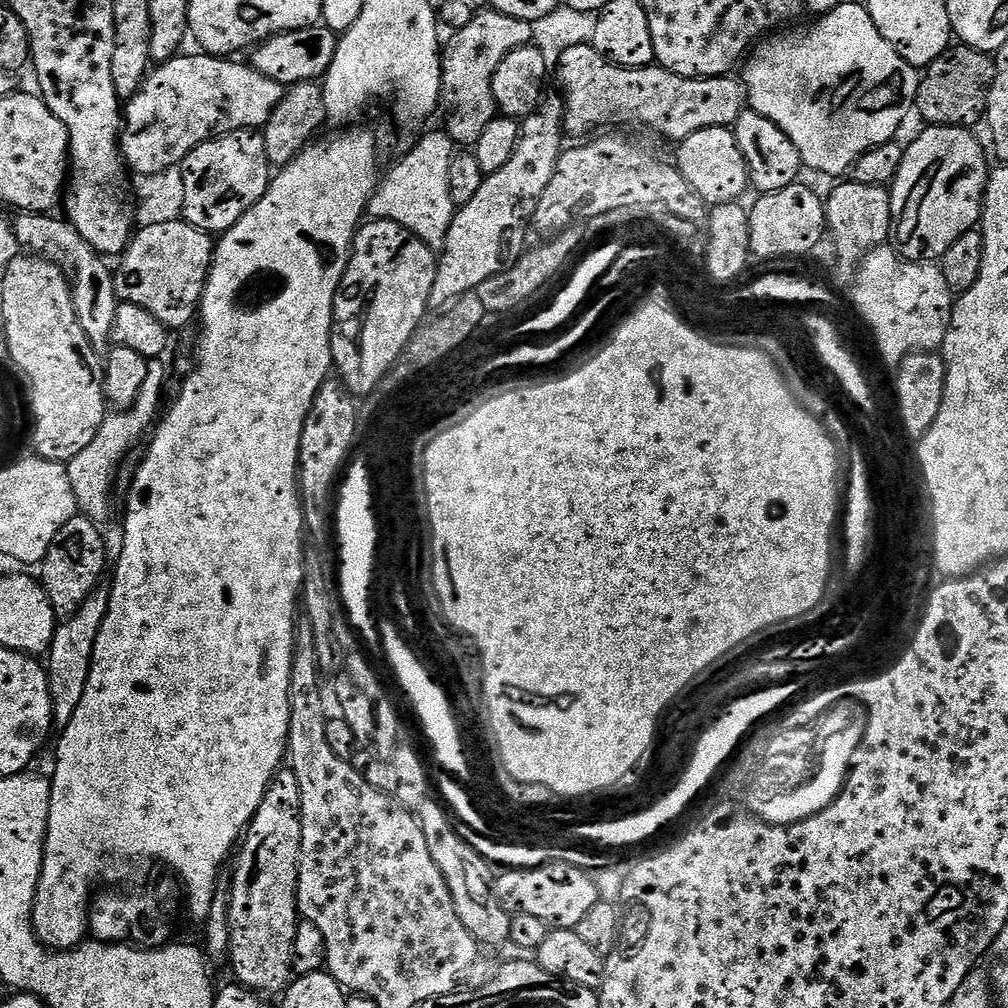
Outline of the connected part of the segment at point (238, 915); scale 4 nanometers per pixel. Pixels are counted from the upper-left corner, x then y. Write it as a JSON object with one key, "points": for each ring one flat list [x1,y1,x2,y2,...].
{"points":[[281,767,273,776,262,802,254,814,246,835,235,853,236,869,230,879,228,894,228,925,230,926,230,946,227,959,232,960,232,972,237,981,253,992,279,993,289,983,293,975,292,947,298,923,296,891,300,873,300,847,302,846,302,789,291,767]]}

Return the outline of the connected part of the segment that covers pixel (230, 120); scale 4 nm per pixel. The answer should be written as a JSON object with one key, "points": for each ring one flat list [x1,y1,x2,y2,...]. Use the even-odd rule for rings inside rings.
{"points":[[177,54,164,64,156,64,123,109,120,150,125,165,131,171,133,168,140,178,158,175,170,167,183,165,190,150,214,136,225,136,227,132,237,132,243,128,263,129,264,124,270,122,270,114,274,114,278,102,282,102,284,97,285,85,274,82,274,78,266,78,266,74,258,74,251,63,235,64,235,59,207,54,184,55]]}

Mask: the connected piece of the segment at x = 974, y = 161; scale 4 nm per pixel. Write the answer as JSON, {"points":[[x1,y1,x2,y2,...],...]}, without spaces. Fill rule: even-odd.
{"points":[[928,126,925,132,911,145,905,147,902,166,890,185,892,194,891,243,902,260,936,262,962,238,962,234,973,231,980,223,980,212,984,209,984,191,988,185,990,163,984,157,984,148,966,128,938,128]]}

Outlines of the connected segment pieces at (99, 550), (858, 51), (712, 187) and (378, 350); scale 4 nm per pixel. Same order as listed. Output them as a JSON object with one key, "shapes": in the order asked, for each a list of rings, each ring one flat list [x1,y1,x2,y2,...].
{"shapes":[[[83,514,74,515,54,536,46,556,38,565,38,579,54,606,57,618,67,618,75,614,90,598,95,588,101,587,104,567,108,564,108,548,104,545,101,525]],[[841,2,834,10,823,13,819,18,813,19,812,22,812,25,804,22,799,26,789,27,792,28,789,32,776,30,763,37,751,49,747,59,743,61,744,76,742,75,742,83,746,89,747,107,751,111,762,114,762,118,770,118,770,122,774,122,774,126,778,126,778,130,782,130,782,134,786,134,786,138,790,138,790,142,794,142,794,146,800,155,800,163,805,169,813,168,814,171,821,172,824,176,840,176,843,172,844,175,851,173,854,162,858,162,858,158,862,158,862,154,866,154,871,148,877,148,886,142,897,139,898,133,896,131,903,126,908,111,911,113,916,107,916,95,920,89,921,73,914,66,910,66,910,62,903,60,898,54,898,50,894,50,894,46,890,46,890,42,886,42,886,38,882,38,882,34,878,34,878,26,874,26,867,7,863,3,848,4,848,2]],[[707,128,690,134,685,140,679,141,674,157,677,170,694,186,697,194,709,206,731,204,741,199,744,191,749,191,748,167,742,150,738,148,735,131,727,128]],[[369,219,367,222,361,223,360,227,357,228,356,237,352,239,352,254,348,257,348,265,344,271,344,277,338,286,336,297,332,299,332,366,340,383,353,396,357,398,366,397,379,386,384,376,395,367,396,360,402,354,403,348,410,342,417,329,420,328,422,321,425,319,424,312,427,313,429,311,428,299,430,298,430,290,434,290,437,259,437,253,433,248,426,246,426,242,422,242,422,238,418,238,413,232,406,230,406,226,398,226,398,222]]]}

